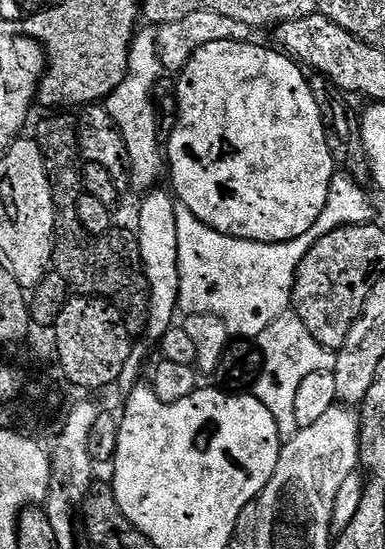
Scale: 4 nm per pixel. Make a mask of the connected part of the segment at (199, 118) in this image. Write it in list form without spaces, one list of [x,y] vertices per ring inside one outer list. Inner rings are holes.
[[[211,41],[211,45],[203,45],[203,49],[195,52],[188,65],[179,72],[178,79],[181,80],[177,83],[177,128],[174,129],[173,136],[167,139],[167,175],[173,178],[171,187],[180,206],[195,213],[195,217],[199,217],[199,221],[203,221],[211,229],[233,239],[246,239],[256,243],[286,243],[295,237],[303,237],[303,233],[307,233],[307,229],[311,229],[311,225],[319,221],[319,213],[323,213],[323,205],[327,205],[327,193],[331,189],[335,164],[327,145],[323,117],[319,113],[315,93],[311,93],[306,72],[296,59],[270,47],[260,47],[256,41]]]

